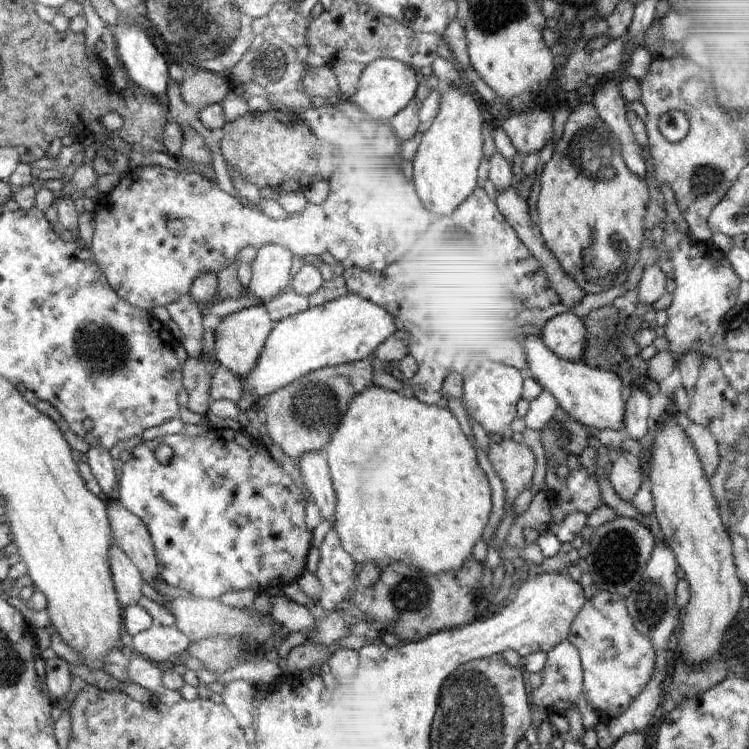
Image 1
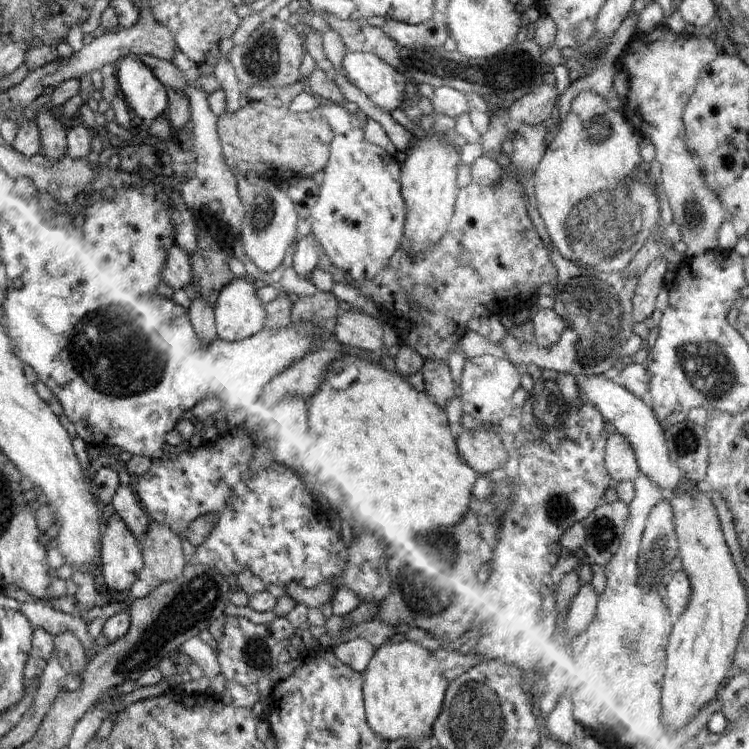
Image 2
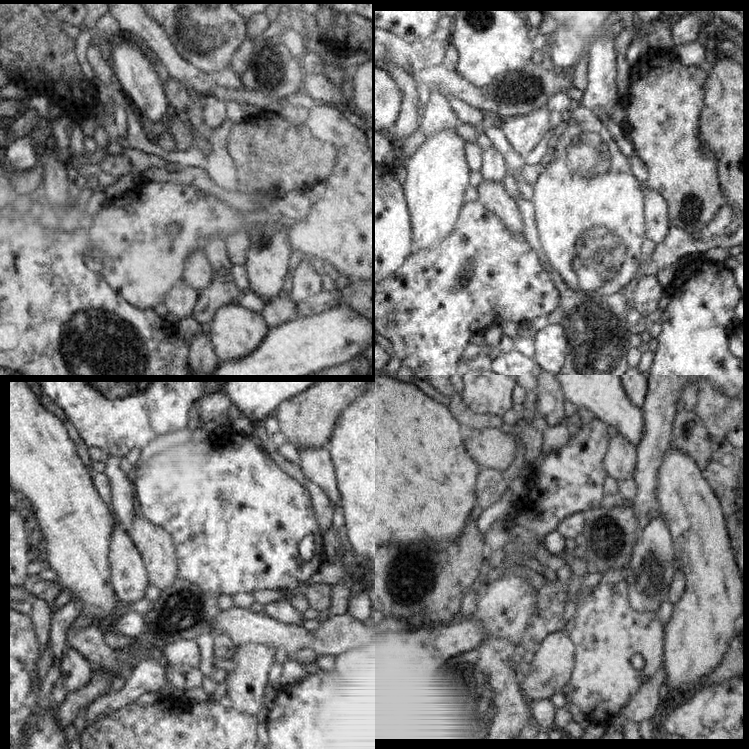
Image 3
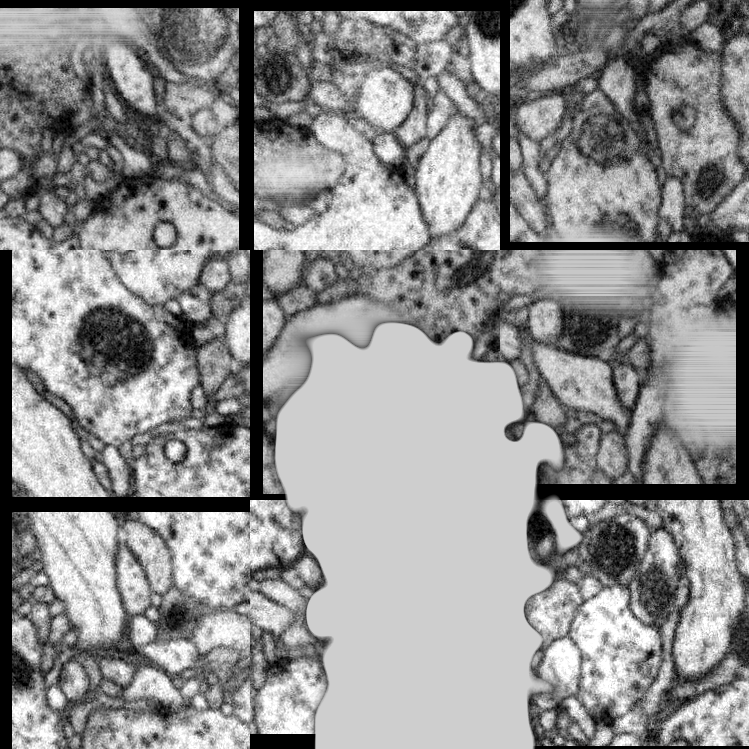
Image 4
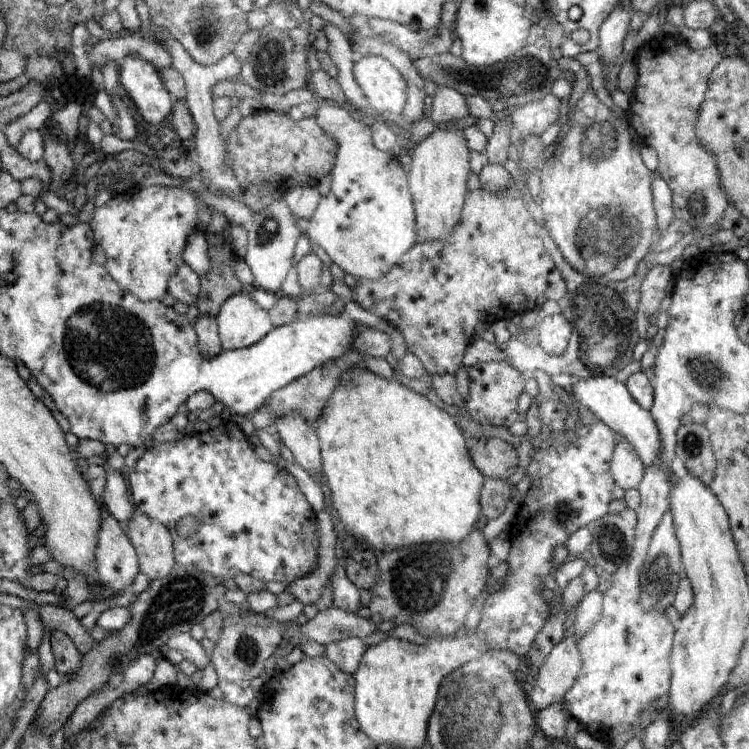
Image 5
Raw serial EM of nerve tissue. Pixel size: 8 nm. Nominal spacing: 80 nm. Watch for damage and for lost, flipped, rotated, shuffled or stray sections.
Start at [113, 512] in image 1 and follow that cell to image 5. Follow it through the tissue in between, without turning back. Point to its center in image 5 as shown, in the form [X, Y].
[155, 544]

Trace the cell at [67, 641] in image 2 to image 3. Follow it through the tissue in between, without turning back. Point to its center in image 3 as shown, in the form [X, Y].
[77, 671]

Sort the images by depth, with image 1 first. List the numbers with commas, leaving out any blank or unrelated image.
1, 4, 3, 5, 2

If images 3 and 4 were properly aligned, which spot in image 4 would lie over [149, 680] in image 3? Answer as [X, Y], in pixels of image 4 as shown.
[150, 686]

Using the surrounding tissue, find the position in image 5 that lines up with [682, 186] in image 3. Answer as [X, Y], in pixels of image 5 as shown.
[688, 175]

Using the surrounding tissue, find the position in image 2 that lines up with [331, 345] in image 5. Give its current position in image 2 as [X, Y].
[325, 340]

